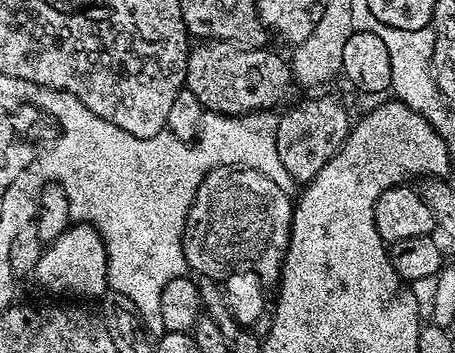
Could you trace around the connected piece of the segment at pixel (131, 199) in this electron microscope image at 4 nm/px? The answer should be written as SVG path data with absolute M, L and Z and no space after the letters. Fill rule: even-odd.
M52 99L46 101L49 111L61 118L61 123L65 125L65 136L62 138L62 145L58 145L58 149L54 149L54 153L43 164L36 164L28 170L28 175L31 181L41 186L44 179L42 172L46 169L46 175L51 182L59 185L69 183L70 181L79 181L84 183L84 187L88 187L88 195L90 197L90 225L93 225L96 232L102 236L102 242L106 248L108 255L108 285L111 290L115 289L122 297L127 297L131 301L129 304L132 306L133 312L140 318L141 324L144 326L147 334L154 333L153 335L161 335L166 332L164 327L164 319L160 316L160 295L164 295L164 287L168 287L168 283L172 283L172 279L177 277L187 276L188 266L186 264L186 256L184 255L184 247L182 246L182 232L186 229L186 220L188 219L188 211L194 202L196 191L200 187L200 183L210 173L219 167L230 167L235 164L234 161L234 141L254 141L254 161L252 167L256 171L260 171L260 175L268 175L268 179L272 179L272 183L276 183L276 187L290 191L295 188L296 183L292 179L292 175L288 175L288 171L284 167L284 163L280 159L280 150L276 147L276 127L278 126L279 114L274 111L259 111L257 113L245 113L243 117L226 117L222 113L207 112L202 119L202 128L196 138L191 143L190 141L182 141L179 137L175 137L169 131L157 133L155 137L137 137L123 129L115 129L114 126L108 123L108 119L100 119L100 115L96 115L79 101L73 99L58 99L62 101L53 101ZM114 137L114 161L110 161L110 140Z

